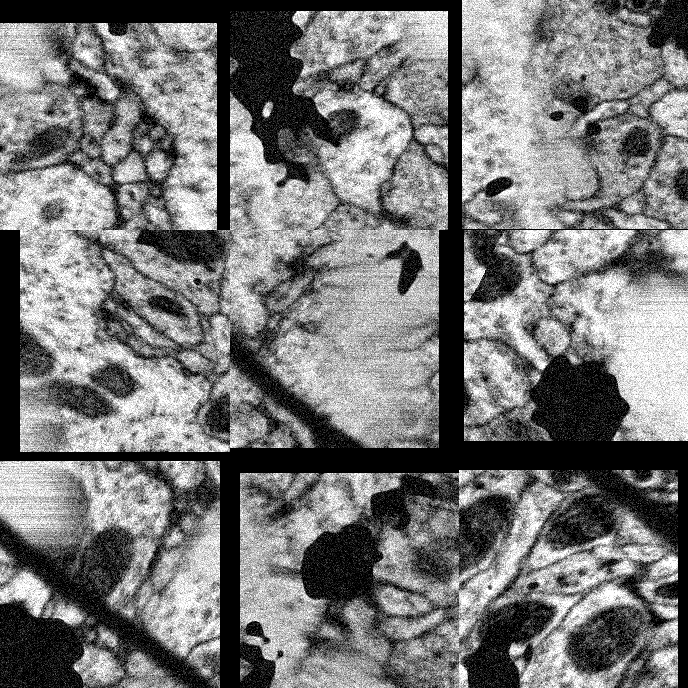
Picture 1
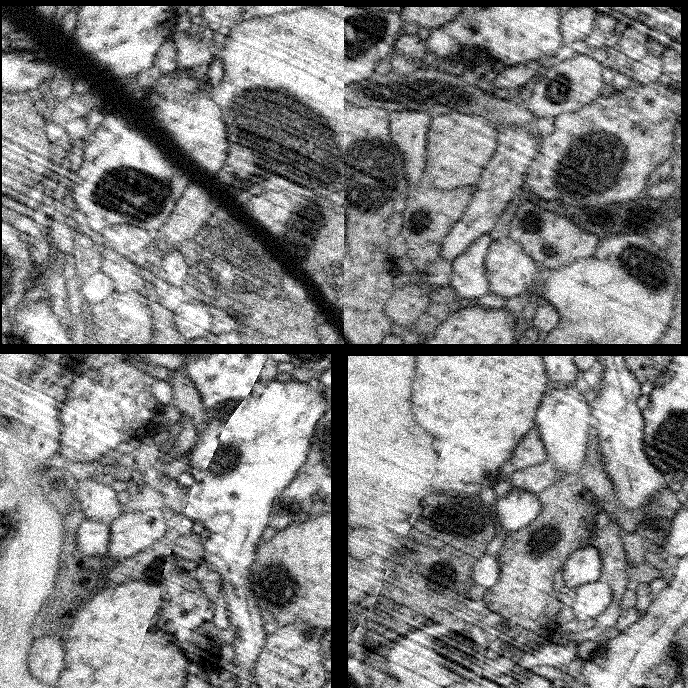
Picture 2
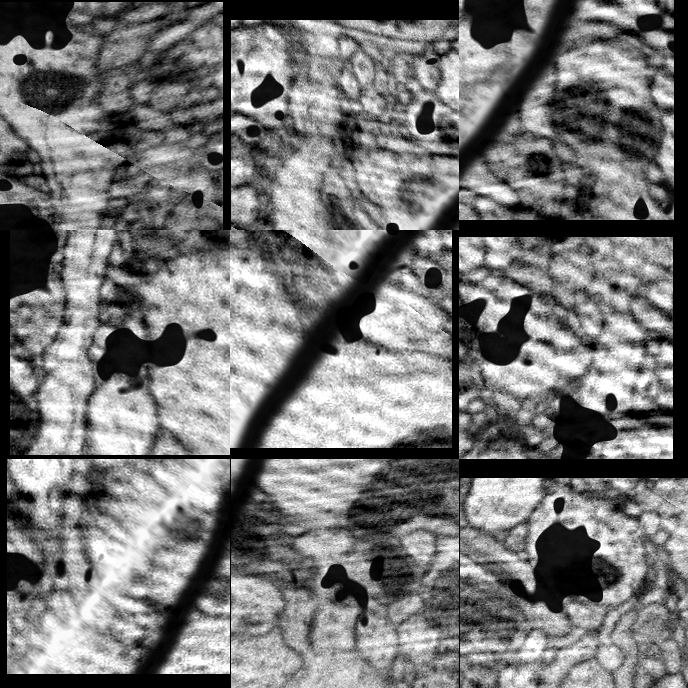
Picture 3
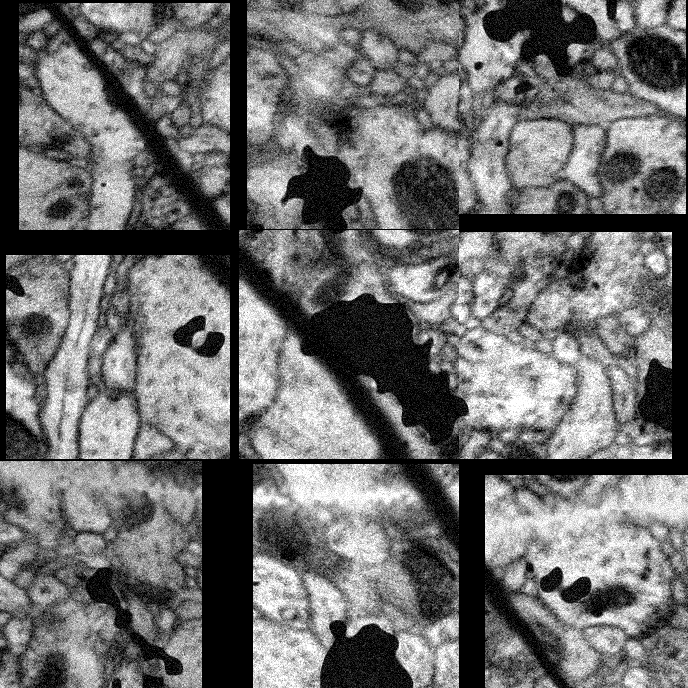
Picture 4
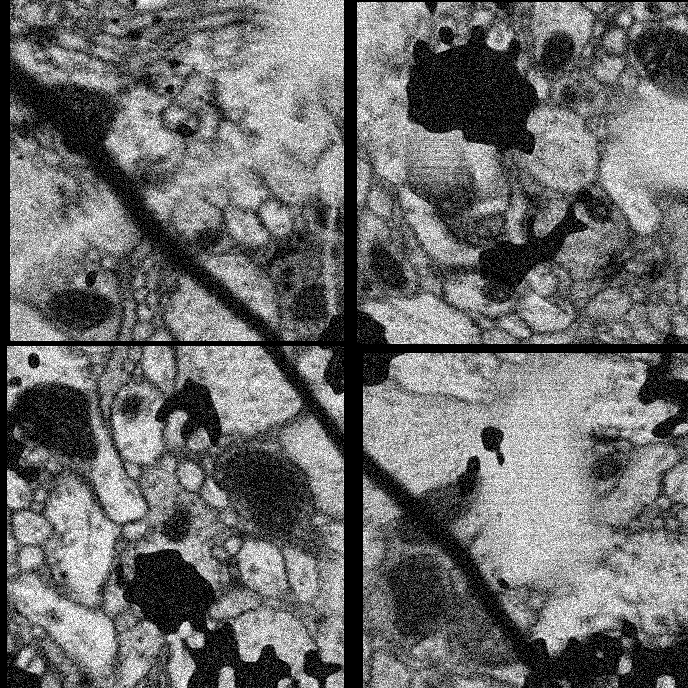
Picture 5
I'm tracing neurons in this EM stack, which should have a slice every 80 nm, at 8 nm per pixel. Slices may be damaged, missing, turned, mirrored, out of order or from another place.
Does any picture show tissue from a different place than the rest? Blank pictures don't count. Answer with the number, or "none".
1

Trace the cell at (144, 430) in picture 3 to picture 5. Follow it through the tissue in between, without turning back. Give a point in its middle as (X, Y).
(137, 414)

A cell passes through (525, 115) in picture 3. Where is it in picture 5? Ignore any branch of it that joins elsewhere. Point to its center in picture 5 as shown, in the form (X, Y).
(622, 178)

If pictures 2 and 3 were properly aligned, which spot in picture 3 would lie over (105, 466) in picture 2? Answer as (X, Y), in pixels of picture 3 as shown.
(236, 123)

